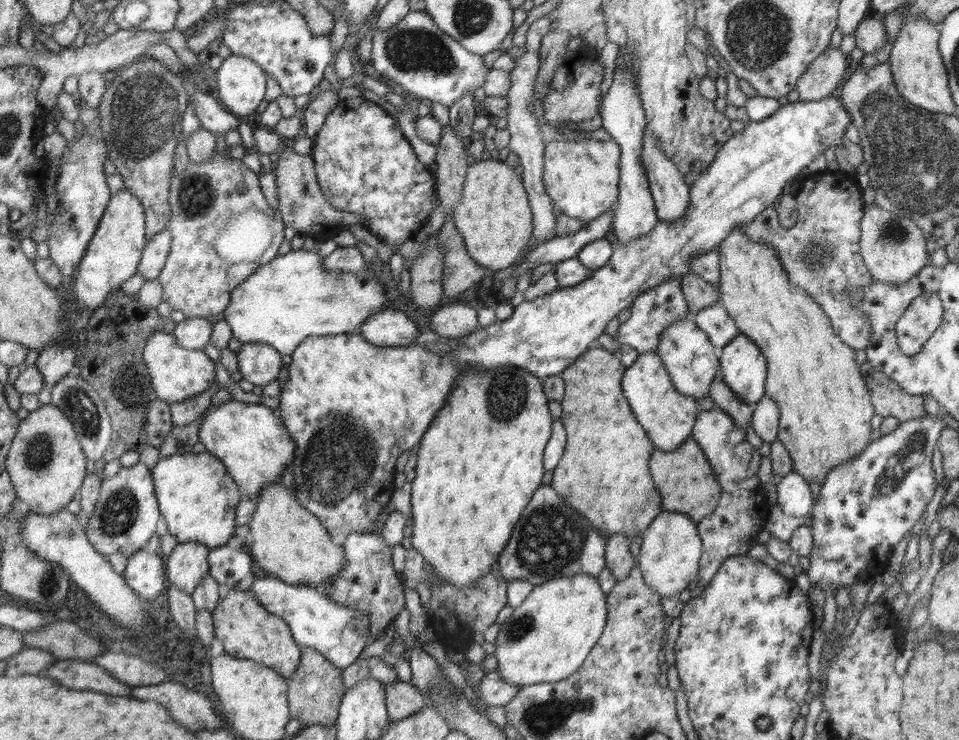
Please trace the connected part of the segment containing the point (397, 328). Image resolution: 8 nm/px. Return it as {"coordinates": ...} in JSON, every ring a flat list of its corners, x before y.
{"coordinates":[[386,308,369,316,357,332,374,346,398,347,416,344,418,327,405,312]]}

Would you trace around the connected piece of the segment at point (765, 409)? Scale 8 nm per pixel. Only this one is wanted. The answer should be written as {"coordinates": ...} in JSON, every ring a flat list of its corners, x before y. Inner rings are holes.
{"coordinates":[[766,394,754,404,751,428,759,436,760,441,773,443,778,438,779,408]]}

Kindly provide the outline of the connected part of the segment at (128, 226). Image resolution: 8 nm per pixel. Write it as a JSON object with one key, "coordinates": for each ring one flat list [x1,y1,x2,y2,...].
{"coordinates":[[128,189,111,193,96,233,90,239,86,252,78,265,72,288,73,299,85,315,102,306,107,296,117,292,121,285,137,272,145,243,145,216,143,204]]}

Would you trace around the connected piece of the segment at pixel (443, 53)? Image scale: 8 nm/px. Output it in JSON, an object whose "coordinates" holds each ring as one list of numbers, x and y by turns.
{"coordinates":[[411,10,398,24,378,31,372,36,372,55,369,68,374,75,386,80,394,80,411,96,427,99,450,107,460,96,474,94,484,86,488,78,488,67,482,63,482,55,466,50,457,40,442,32,432,17,424,10]]}

